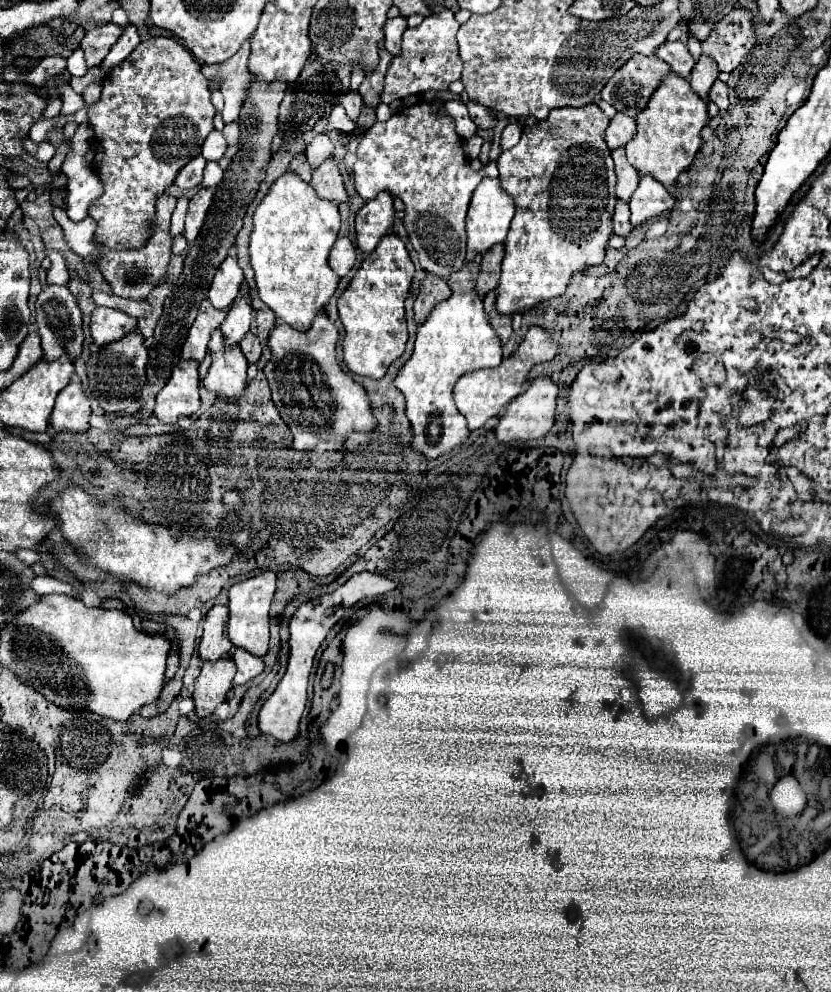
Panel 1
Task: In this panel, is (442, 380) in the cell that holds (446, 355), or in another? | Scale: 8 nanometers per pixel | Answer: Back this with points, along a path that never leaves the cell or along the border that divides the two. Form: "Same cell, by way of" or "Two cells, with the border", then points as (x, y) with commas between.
Same cell, by way of (447, 368)

